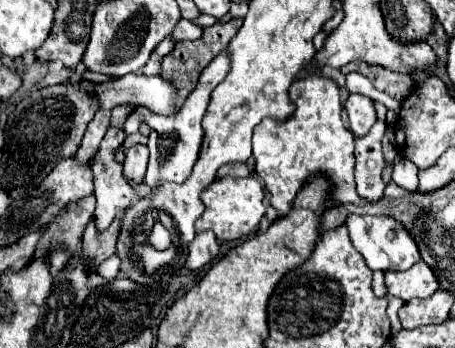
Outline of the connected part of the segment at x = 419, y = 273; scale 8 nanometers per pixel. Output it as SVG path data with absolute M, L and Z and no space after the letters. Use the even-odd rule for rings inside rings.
M421 260L405 272L385 272L385 288L389 296L409 302L413 298L429 298L439 288L439 282L433 270Z

